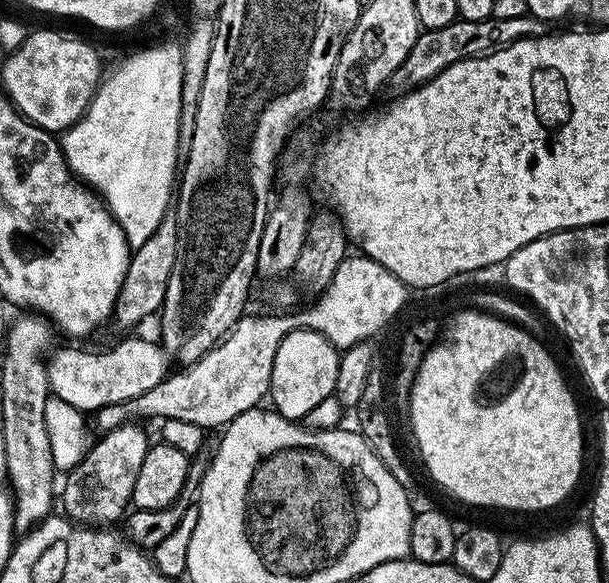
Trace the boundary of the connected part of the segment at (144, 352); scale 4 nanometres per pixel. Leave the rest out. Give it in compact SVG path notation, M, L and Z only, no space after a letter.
M121 340L106 352L87 352L81 348L54 349L46 363L50 393L56 399L67 402L86 414L95 414L108 404L118 404L124 400L139 398L139 394L147 394L151 386L159 386L159 382L165 379L170 371L169 367L171 368L171 361L166 356L165 349L160 343L153 341L152 344L149 340Z

